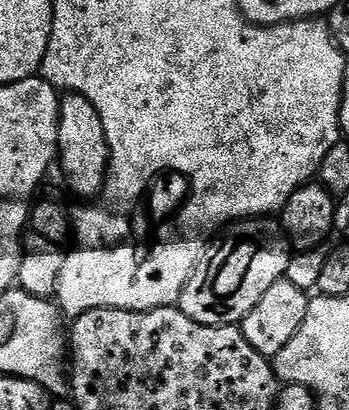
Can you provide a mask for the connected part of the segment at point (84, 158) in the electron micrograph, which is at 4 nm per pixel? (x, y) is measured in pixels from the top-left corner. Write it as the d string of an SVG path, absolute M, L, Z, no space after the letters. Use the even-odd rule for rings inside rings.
M78 92L63 95L58 101L58 155L57 167L62 167L65 187L71 197L79 196L79 201L89 202L102 192L110 170L110 147L108 134L104 134L104 122L96 114L96 106L88 102Z

